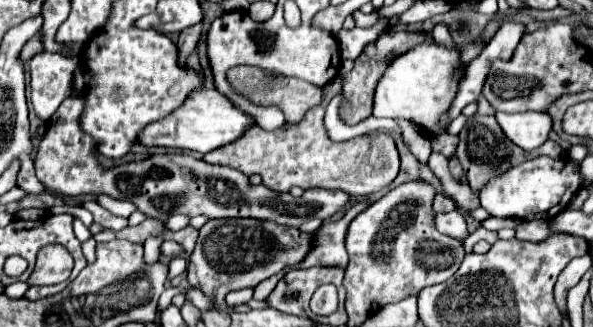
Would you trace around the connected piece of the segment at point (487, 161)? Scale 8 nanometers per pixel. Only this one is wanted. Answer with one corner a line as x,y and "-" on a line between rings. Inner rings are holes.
478,113
472,115
466,121
466,125
460,131
458,139
460,139
460,143
458,143
458,149
456,149
456,157
460,159
460,163
462,163
464,171
466,171
466,177
470,181
470,187
472,187
474,193
478,193
482,185
486,185
492,177
500,175
502,171
506,171
506,169
510,169
510,167
526,161
526,159
538,157
538,155
552,155
554,153
552,147
560,147
556,141
546,141
544,145
540,145
534,151
524,151
518,145
514,145
510,139
506,139
506,135
502,133
502,129
500,129
500,125
496,123
494,117
482,117
-
540,149
546,149
546,151
542,153

